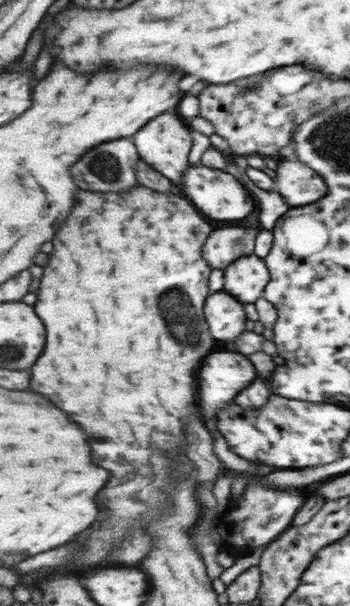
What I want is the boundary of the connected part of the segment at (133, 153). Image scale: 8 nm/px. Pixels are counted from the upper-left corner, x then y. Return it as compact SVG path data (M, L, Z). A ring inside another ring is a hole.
M129 138L115 140L97 146L97 150L85 154L79 164L73 164L73 180L85 188L85 190L97 190L97 192L123 192L133 186L139 185L137 180L137 164L140 154L137 145Z

